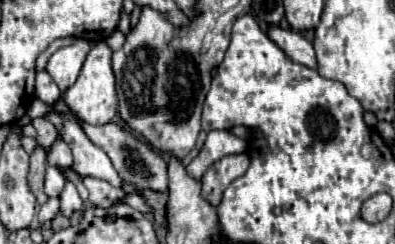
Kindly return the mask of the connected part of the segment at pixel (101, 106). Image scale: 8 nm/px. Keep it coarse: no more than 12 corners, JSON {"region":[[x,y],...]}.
{"region":[[104,42],[62,94],[82,122],[106,124],[118,110],[112,50]]}

